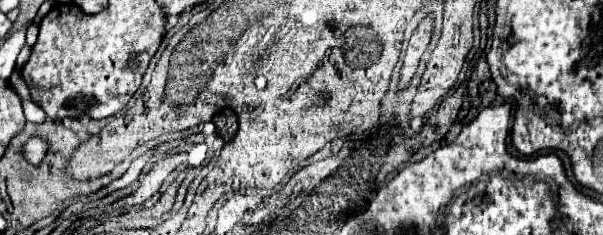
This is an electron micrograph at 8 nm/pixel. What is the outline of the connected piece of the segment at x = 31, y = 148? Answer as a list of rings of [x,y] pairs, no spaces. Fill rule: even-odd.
[[[32,137],[32,139],[26,143],[26,147],[24,147],[24,155],[26,155],[26,159],[28,159],[30,163],[38,165],[38,163],[42,161],[44,153],[46,153],[46,147],[48,147],[48,145],[46,145],[44,139]]]

